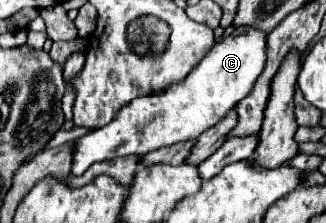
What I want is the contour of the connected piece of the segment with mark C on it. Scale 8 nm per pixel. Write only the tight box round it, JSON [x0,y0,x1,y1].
[73,27,267,175]

